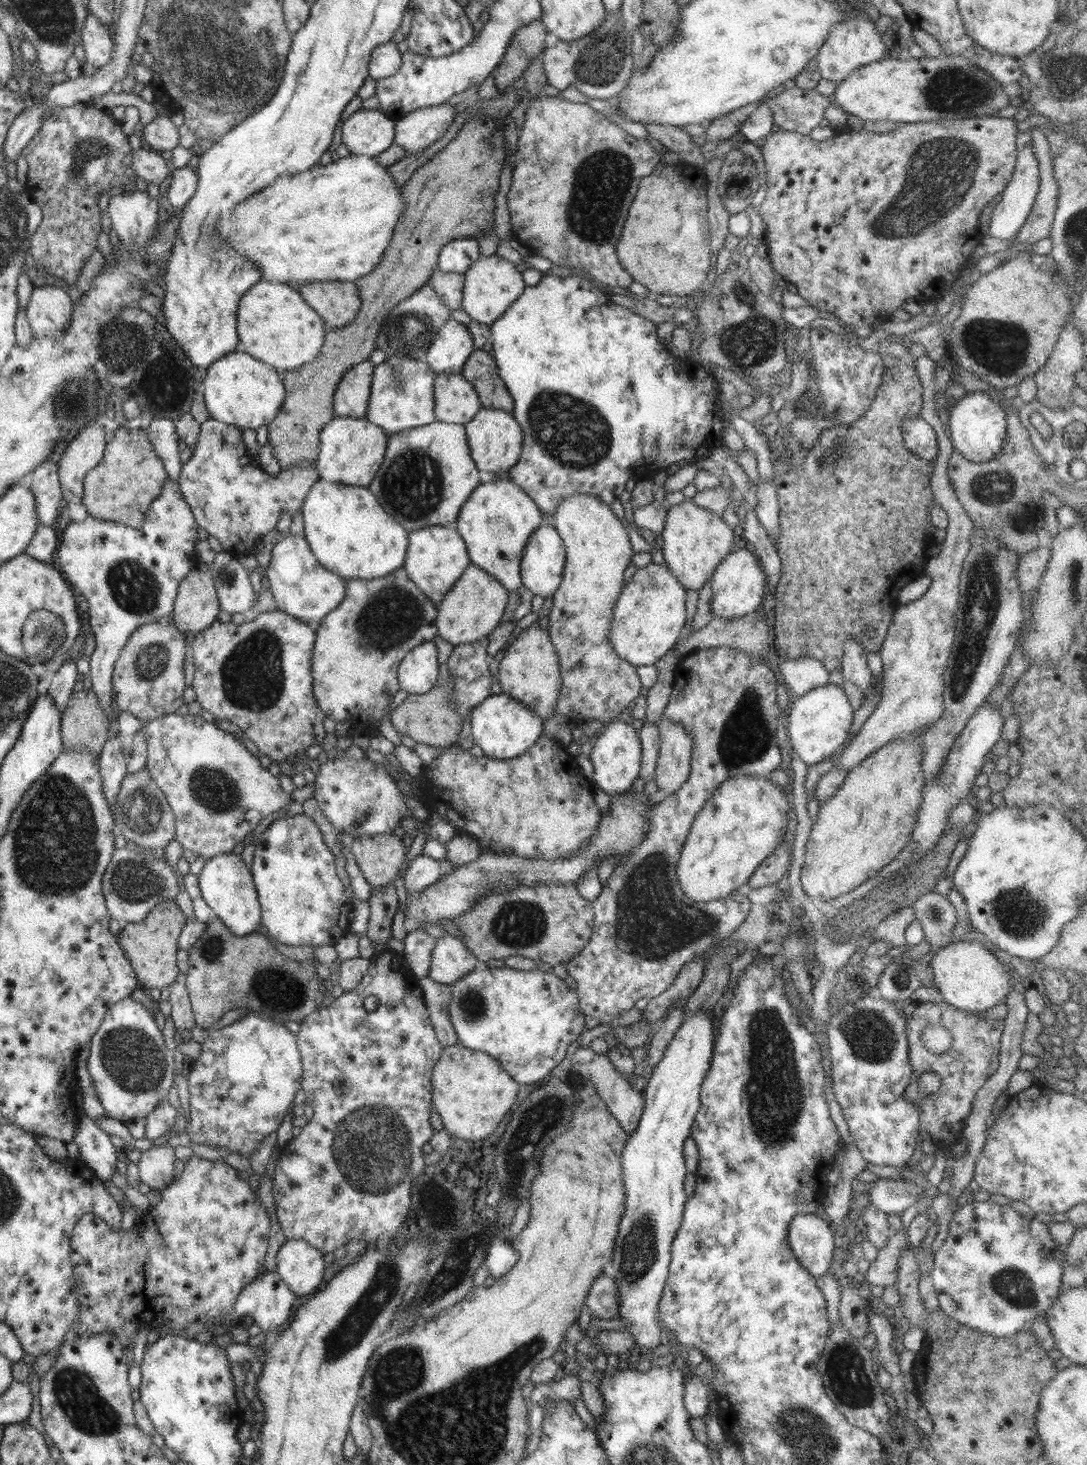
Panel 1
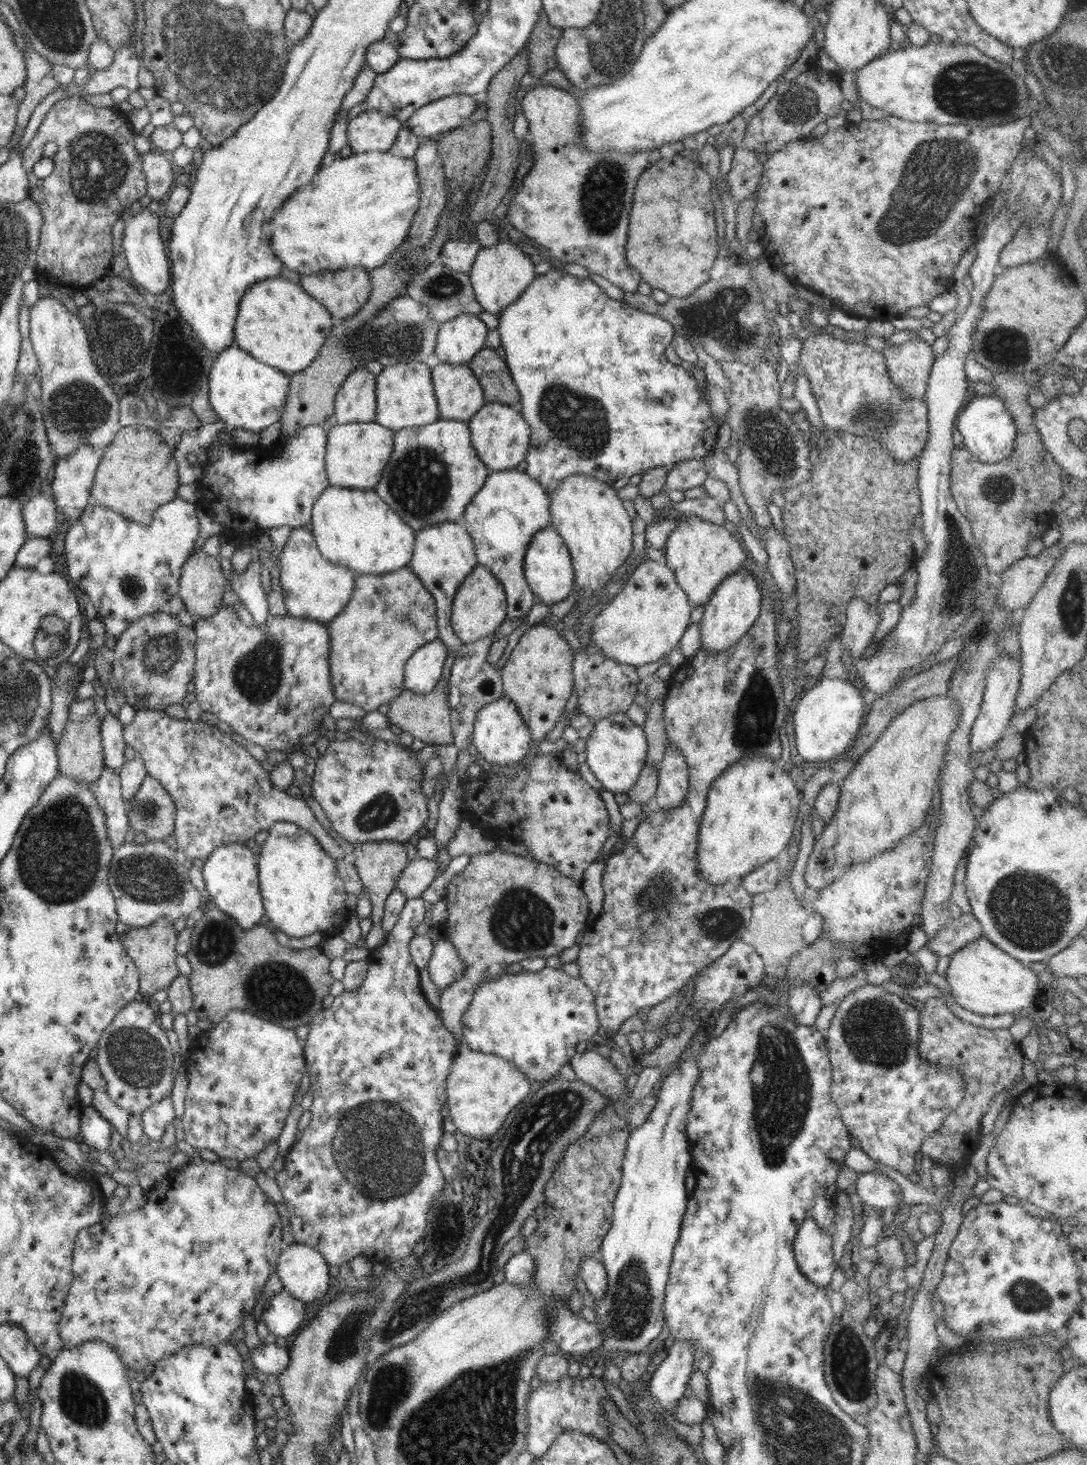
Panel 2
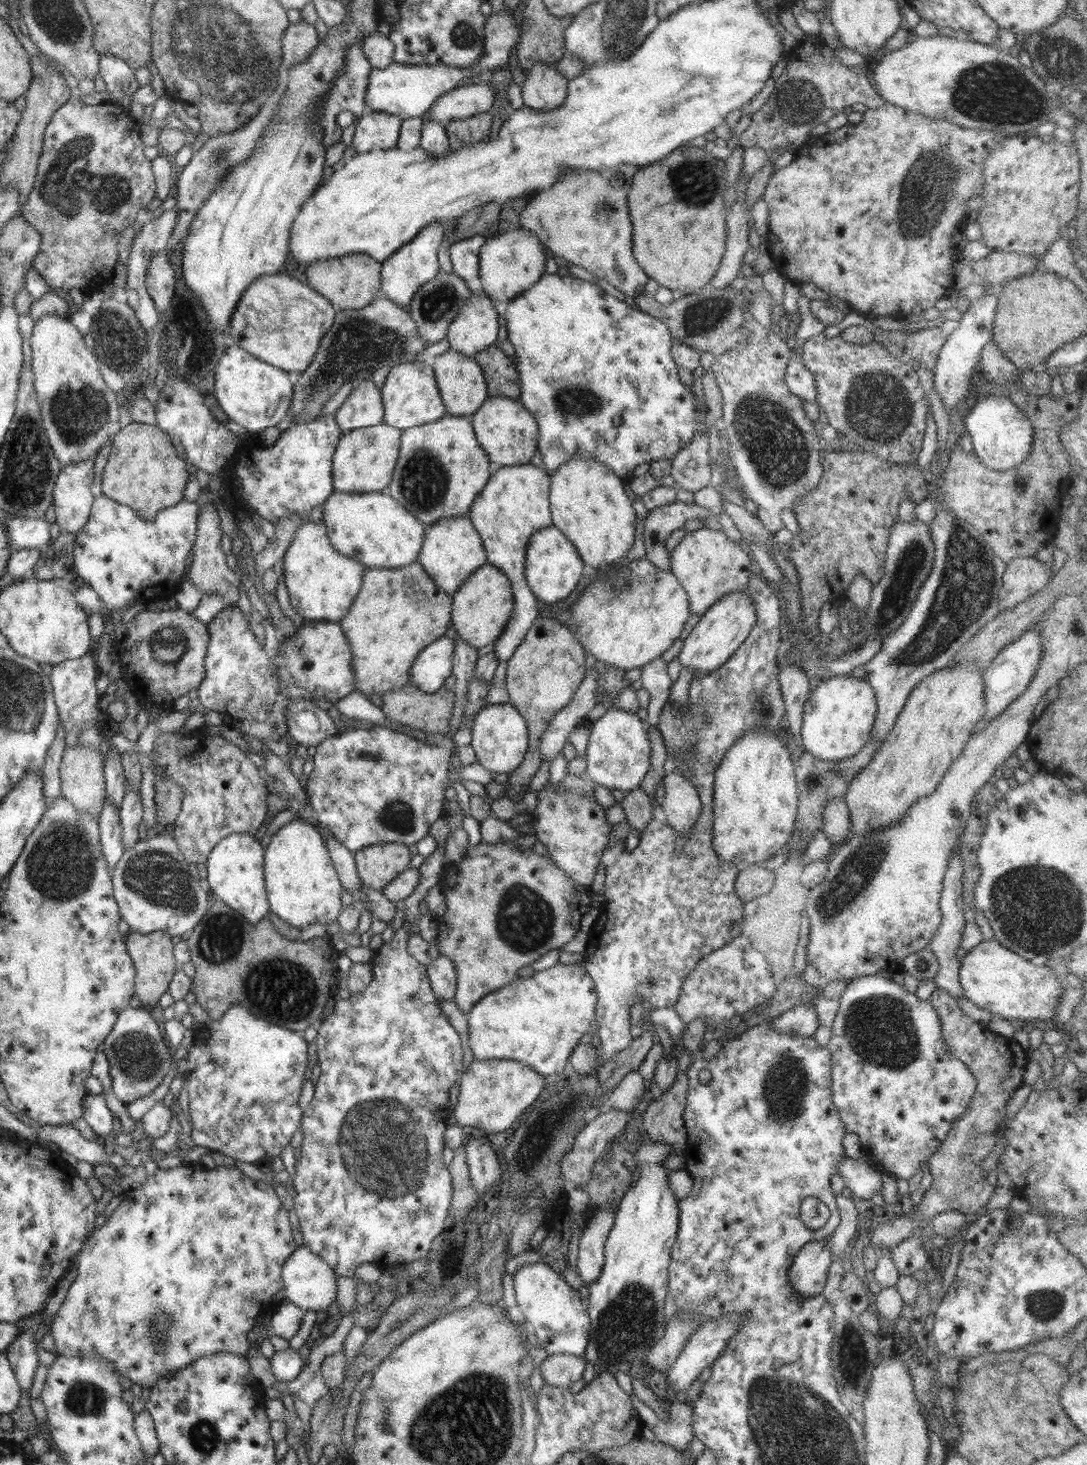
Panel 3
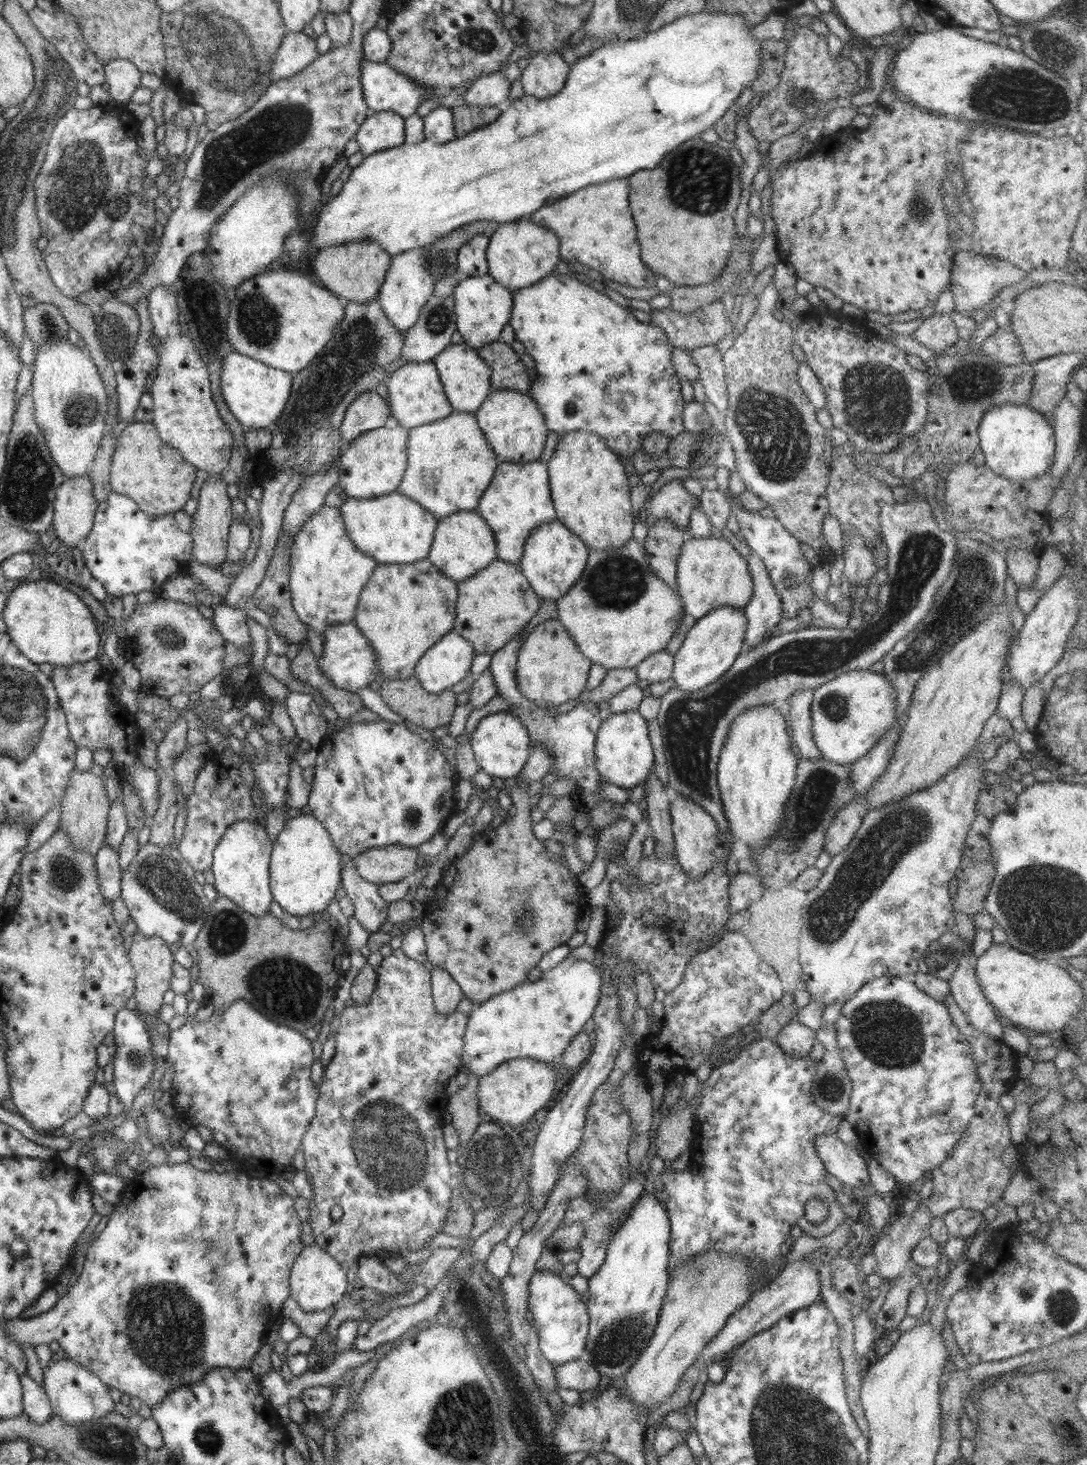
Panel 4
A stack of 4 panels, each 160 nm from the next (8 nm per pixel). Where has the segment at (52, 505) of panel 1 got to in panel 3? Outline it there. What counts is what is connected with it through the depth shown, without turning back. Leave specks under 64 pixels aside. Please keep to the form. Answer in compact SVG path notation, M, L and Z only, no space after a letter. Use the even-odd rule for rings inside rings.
M6 515L3 521L9 536L11 550L21 548L35 548L50 545L54 539L54 528L50 526L45 517L12 517Z

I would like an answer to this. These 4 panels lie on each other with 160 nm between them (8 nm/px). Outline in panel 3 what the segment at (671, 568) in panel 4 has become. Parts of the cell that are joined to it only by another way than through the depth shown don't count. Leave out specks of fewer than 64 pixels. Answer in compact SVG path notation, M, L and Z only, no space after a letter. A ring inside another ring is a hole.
M676 501L658 508L653 508L646 517L644 533L644 544L646 547L646 558L661 568L671 572L670 554L666 550L665 541L671 532L682 529L686 520L695 518L706 519L713 514L703 506L696 503L686 504Z

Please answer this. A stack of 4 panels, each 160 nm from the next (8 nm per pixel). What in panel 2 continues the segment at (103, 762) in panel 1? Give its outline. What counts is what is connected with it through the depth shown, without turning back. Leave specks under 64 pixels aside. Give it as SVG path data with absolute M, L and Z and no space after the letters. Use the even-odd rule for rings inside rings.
M105 767L101 778L96 780L93 794L98 808L106 816L106 834L113 850L125 844L124 838L130 829L121 792L119 774Z

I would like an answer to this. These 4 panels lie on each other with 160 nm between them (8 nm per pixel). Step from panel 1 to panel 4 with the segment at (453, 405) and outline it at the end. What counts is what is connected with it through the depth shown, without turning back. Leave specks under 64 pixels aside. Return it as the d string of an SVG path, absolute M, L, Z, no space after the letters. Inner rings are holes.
M451 342L432 362L438 370L445 395L453 410L474 414L492 391L490 368L477 354L477 350L466 342L462 344Z

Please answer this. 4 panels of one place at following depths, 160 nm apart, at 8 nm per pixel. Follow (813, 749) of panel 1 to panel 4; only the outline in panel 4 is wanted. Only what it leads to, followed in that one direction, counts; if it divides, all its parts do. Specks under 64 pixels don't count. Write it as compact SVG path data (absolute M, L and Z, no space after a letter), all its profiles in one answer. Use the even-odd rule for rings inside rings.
M869 669L845 672L813 690L812 734L824 759L850 765L861 759L895 723L895 690L883 675Z

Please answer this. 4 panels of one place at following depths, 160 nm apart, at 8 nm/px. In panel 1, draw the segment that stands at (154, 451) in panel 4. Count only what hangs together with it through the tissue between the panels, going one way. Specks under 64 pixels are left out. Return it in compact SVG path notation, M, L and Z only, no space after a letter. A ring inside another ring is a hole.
M121 427L116 430L114 437L108 438L98 466L86 473L81 503L94 518L111 520L139 529L143 525L150 504L160 496L168 478L162 459L154 452L147 432L141 428L129 430Z

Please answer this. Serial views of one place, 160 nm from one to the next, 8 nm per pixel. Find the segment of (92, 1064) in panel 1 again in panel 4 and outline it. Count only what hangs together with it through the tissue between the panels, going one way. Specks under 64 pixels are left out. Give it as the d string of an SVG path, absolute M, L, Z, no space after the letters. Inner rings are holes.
M121 1008L116 1013L115 1025L112 1031L114 1034L114 1046L116 1054L112 1064L114 1064L114 1088L119 1102L123 1102L127 1111L134 1102L134 1098L140 1094L140 1090L148 1084L150 1077L154 1074L154 1056L151 1050L151 1041L144 1021L140 1019L137 1010Z

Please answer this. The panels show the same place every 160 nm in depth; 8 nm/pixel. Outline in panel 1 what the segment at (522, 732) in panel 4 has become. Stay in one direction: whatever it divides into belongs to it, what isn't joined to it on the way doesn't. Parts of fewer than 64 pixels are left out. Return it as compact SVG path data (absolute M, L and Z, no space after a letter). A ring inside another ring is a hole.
M500 693L490 695L485 701L476 705L470 712L470 719L467 725L475 744L483 750L483 755L493 759L509 759L524 754L543 734L543 720L535 715L528 707L520 701Z

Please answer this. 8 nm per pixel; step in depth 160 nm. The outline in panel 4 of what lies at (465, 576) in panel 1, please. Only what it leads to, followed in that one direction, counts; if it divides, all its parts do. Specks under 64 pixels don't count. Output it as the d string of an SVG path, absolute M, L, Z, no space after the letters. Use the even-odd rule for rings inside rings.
M494 559L486 568L466 580L457 582L458 598L453 630L469 640L476 654L492 654L502 648L514 635L538 614L540 598L524 577L522 569L505 560Z

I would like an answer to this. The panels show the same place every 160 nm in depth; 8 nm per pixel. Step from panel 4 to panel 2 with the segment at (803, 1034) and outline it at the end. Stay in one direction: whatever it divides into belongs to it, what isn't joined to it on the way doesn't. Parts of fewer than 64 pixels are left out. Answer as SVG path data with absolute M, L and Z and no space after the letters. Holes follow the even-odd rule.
M800 983L789 990L787 1004L791 1008L791 1018L799 1025L812 1026L816 1022L816 1016L823 1007L821 996L809 984Z

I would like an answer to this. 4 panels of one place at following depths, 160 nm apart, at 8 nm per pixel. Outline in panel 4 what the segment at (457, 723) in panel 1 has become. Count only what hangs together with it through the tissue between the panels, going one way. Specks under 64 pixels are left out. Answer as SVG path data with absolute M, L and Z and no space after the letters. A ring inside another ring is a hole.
M414 675L406 678L384 678L380 679L380 683L378 693L382 700L392 712L399 714L406 721L428 730L446 726L451 721L457 703L457 695L451 689L436 694L428 692Z

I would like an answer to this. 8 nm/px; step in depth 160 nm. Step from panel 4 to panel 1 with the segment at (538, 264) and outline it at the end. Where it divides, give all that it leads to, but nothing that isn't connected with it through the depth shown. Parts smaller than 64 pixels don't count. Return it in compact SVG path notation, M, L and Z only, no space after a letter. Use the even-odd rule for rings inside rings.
M480 255L464 273L465 283L462 296L462 311L480 324L491 325L521 296L531 276L516 270L514 263L498 257Z

